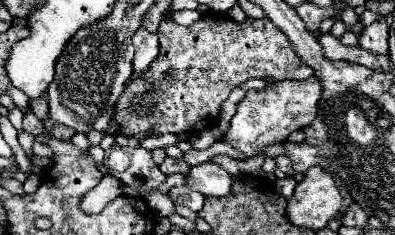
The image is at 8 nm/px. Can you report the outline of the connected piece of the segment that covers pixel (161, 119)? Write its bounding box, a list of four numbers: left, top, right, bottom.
[115,17,313,137]

